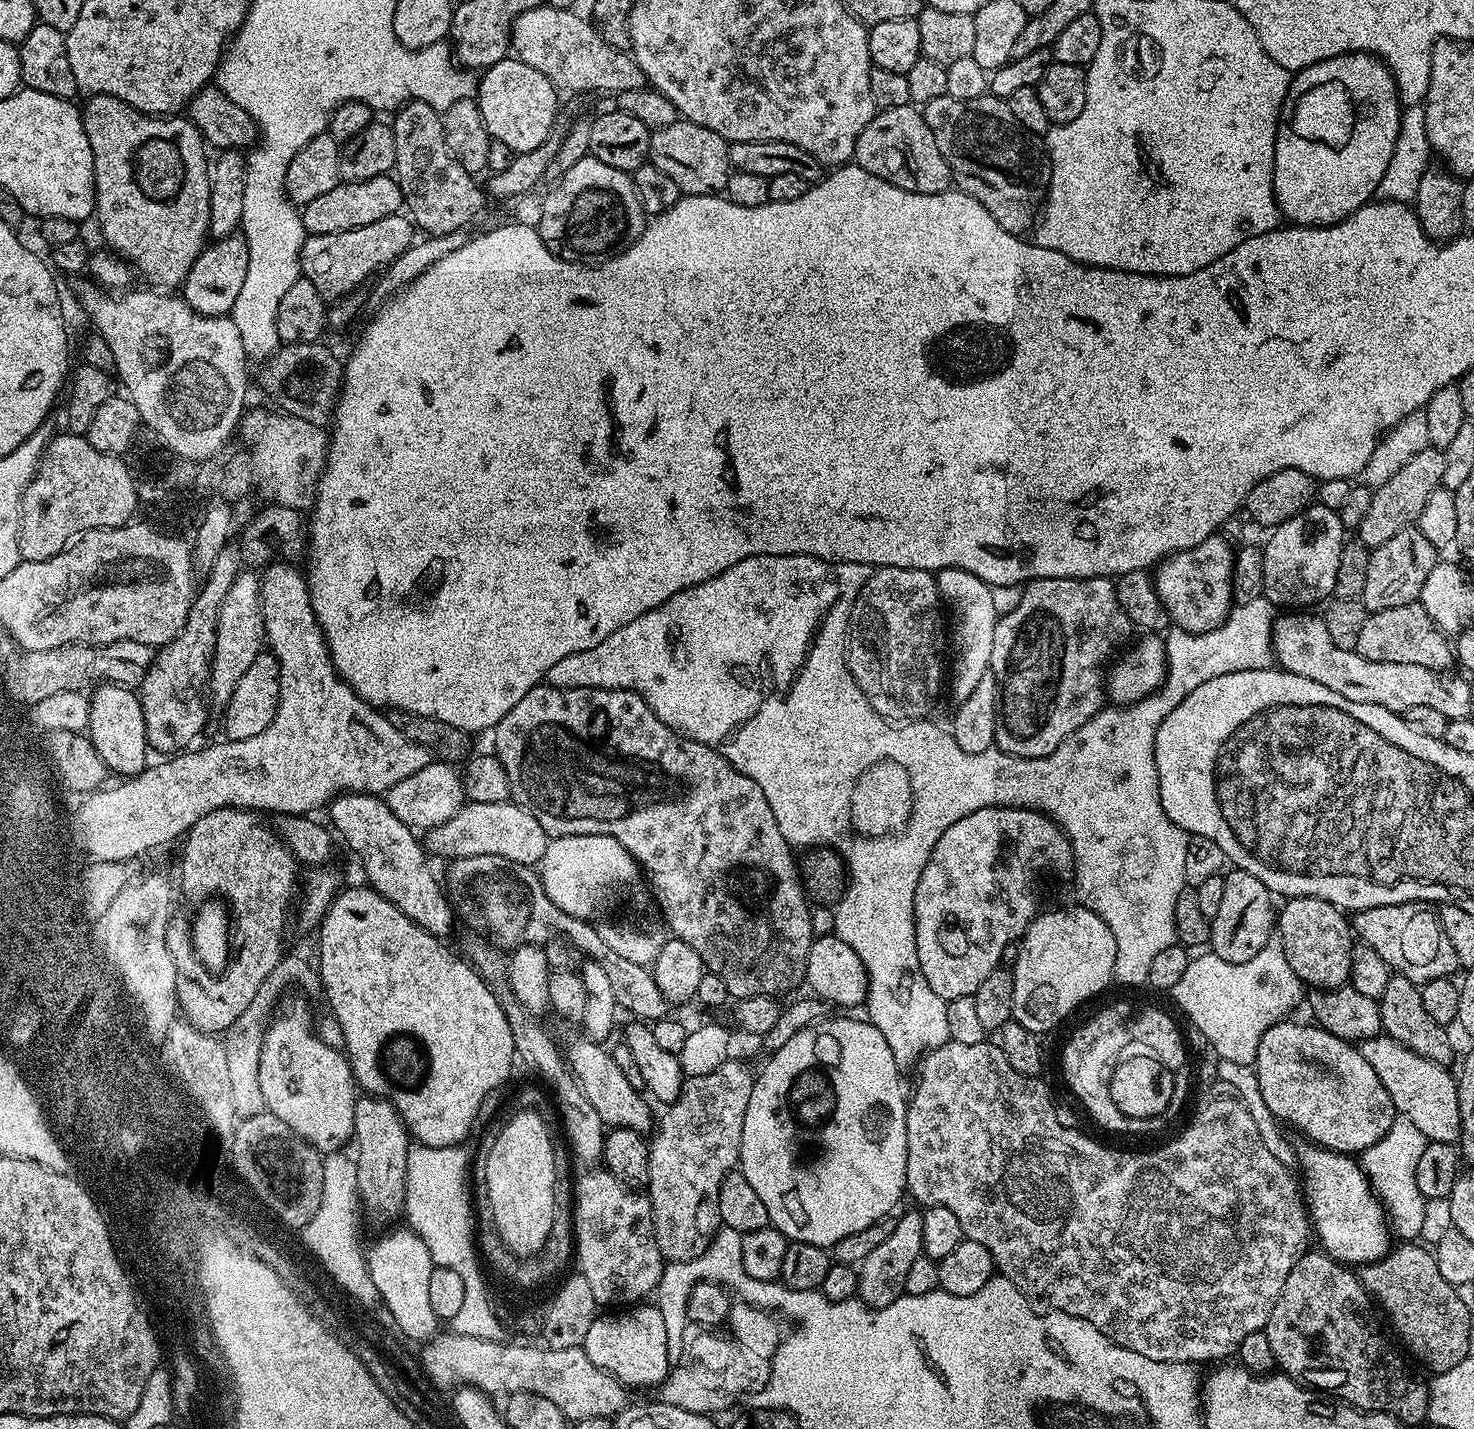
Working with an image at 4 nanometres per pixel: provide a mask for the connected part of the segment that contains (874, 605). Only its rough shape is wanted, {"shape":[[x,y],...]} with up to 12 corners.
{"shape":[[876,568],[848,619],[879,716],[929,715],[946,680],[935,575]]}

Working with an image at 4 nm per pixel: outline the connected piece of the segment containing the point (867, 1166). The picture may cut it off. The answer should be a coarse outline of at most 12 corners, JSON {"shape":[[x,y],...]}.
{"shape":[[836,1014],[752,1082],[738,1171],[831,1249],[906,1196],[882,1030]]}

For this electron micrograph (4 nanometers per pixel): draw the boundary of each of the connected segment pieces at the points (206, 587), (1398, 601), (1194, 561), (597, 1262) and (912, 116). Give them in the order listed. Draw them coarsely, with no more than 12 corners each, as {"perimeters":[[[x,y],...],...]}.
{"perimeters":[[[240,544],[206,570],[182,630],[138,686],[153,753],[179,754],[208,720],[218,614]],[[1419,527],[1371,549],[1369,613],[1415,604],[1438,550]],[[1217,534],[1164,557],[1154,583],[1187,632],[1214,630],[1232,598],[1233,545]],[[606,1170],[574,1180],[578,1272],[597,1305],[651,1297],[652,1203]],[[912,104],[877,111],[854,164],[907,192],[953,187]]]}

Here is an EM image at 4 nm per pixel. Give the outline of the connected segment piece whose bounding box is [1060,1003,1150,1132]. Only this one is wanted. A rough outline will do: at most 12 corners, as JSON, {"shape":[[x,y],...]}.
{"shape":[[1128,1008],[1096,1012],[1064,1044],[1076,1100],[1108,1132],[1144,1132],[1110,1098]]}

